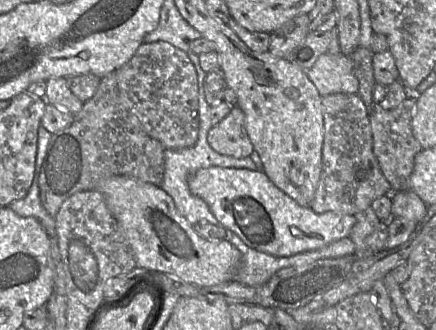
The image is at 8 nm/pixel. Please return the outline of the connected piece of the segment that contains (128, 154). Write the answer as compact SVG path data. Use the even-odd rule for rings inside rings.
M116 71L111 72L101 78L97 92L83 103L72 124L52 134L38 178L41 204L50 216L55 217L62 203L70 196L80 191L97 189L104 180L113 176L126 176L159 186L164 177L164 152L165 147L151 137L123 105L118 92Z

